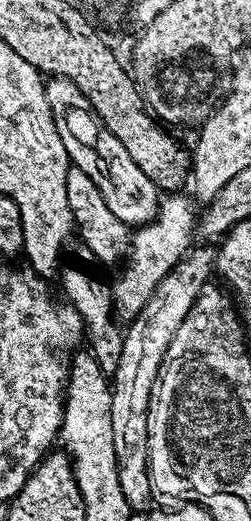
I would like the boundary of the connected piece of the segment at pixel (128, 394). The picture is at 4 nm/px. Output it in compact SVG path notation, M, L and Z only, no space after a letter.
M159 289L142 308L138 316L125 328L117 371L112 374L112 435L116 450L117 471L124 497L131 505L148 503L154 499L150 479L150 406L161 376L162 363L168 347L176 337L184 313L184 289Z

